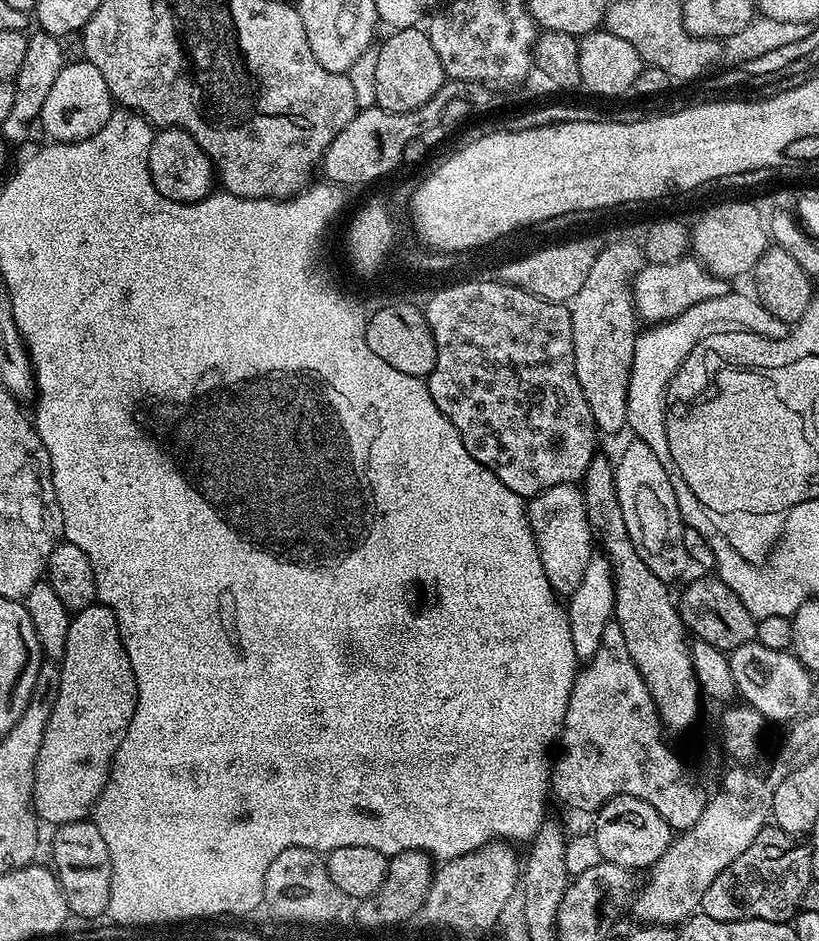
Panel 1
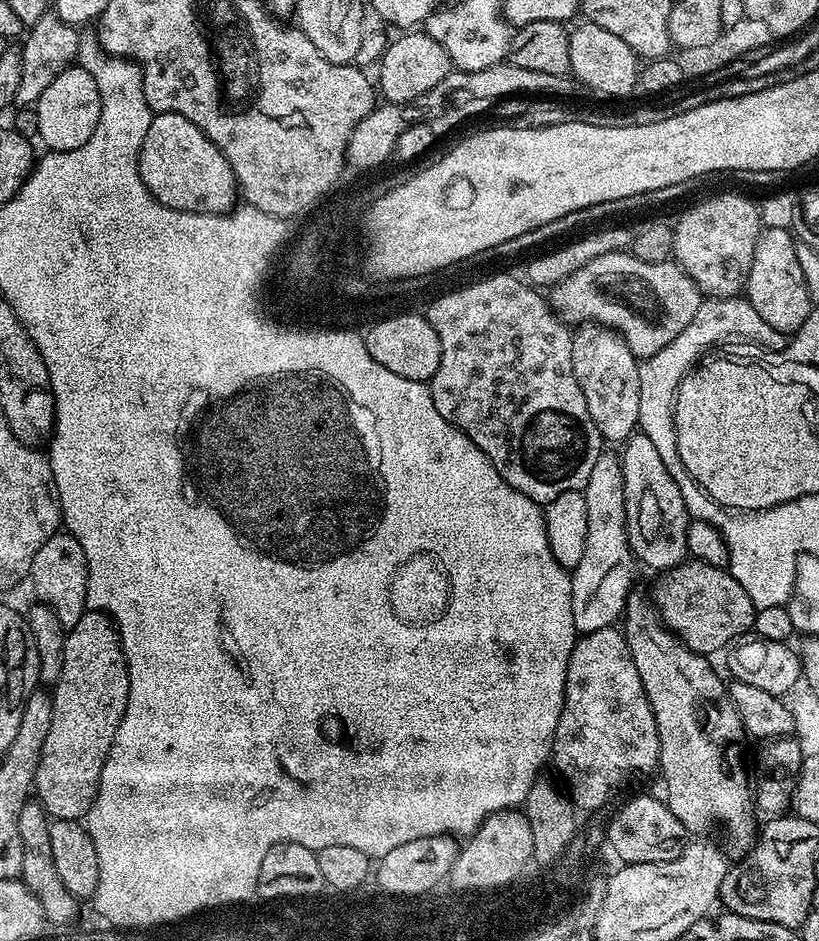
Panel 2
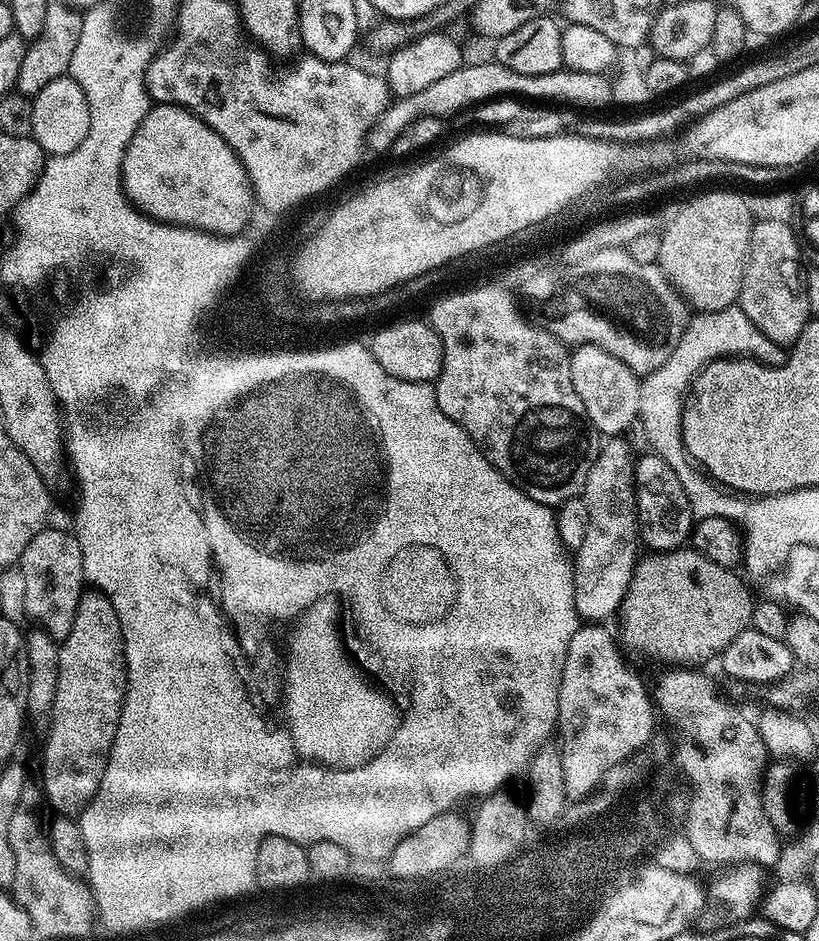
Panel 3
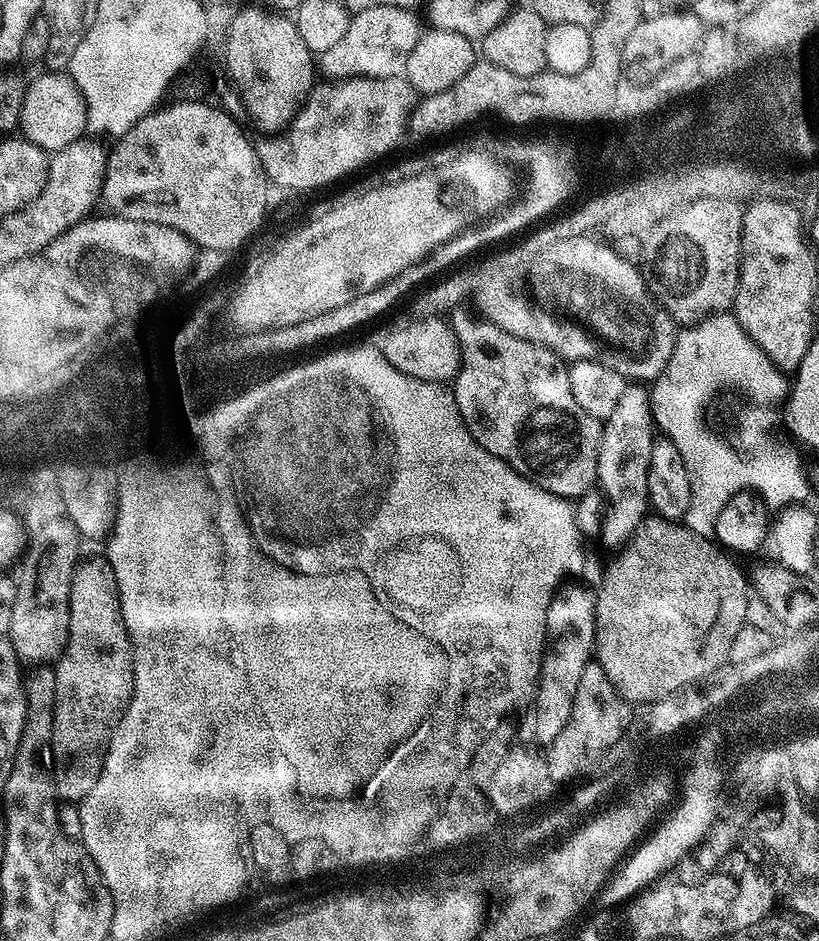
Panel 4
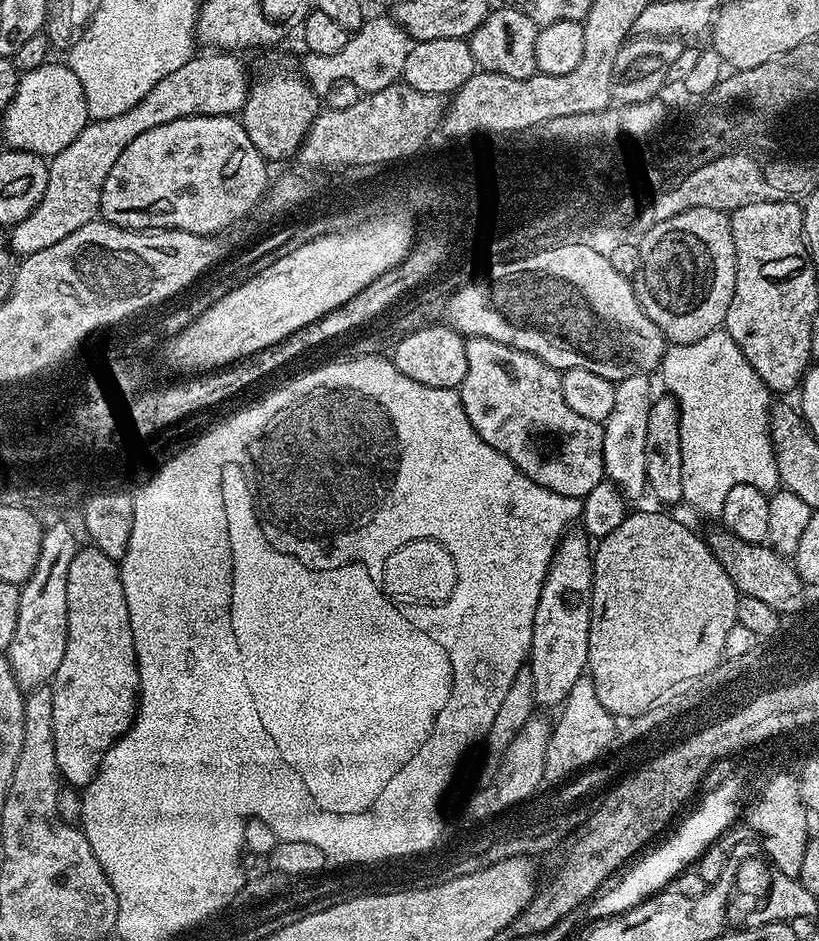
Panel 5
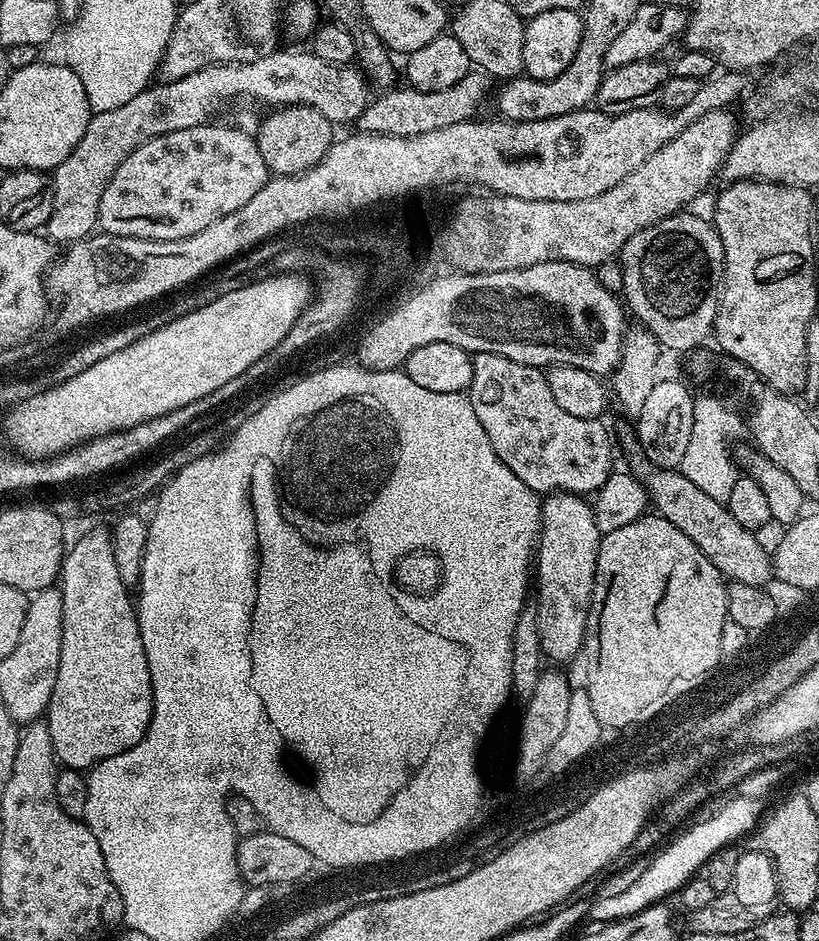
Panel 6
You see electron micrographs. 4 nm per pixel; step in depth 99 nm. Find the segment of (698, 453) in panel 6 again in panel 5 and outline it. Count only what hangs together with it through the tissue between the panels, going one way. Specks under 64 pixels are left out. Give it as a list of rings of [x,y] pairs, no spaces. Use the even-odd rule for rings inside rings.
[[[711,332],[706,338],[698,338],[698,342],[672,344],[664,353],[658,376],[668,387],[667,395],[680,408],[685,505],[689,504],[700,516],[716,518],[722,502],[726,502],[726,494],[734,486],[759,484],[766,493],[777,491],[777,481],[771,475],[760,478],[764,464],[771,465],[774,460],[770,427],[774,393],[762,382],[728,332]]]

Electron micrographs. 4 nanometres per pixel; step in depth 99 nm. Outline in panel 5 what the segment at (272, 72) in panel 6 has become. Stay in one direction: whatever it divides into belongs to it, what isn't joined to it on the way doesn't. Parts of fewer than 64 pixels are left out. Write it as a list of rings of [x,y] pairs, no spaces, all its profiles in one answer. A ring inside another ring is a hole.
[[[369,15],[364,24],[349,35],[342,50],[334,54],[308,52],[298,68],[318,97],[327,98],[332,88],[339,84],[349,84],[350,87],[357,88],[357,93],[367,94],[386,90],[386,86],[397,83],[403,77],[409,47],[410,37],[391,15]],[[216,50],[212,56],[192,55],[186,66],[178,66],[178,70],[170,70],[126,114],[118,114],[114,118],[92,120],[62,150],[51,157],[48,165],[48,185],[46,194],[42,194],[42,202],[22,222],[11,225],[10,247],[17,257],[23,258],[38,250],[46,250],[46,246],[54,246],[54,242],[62,242],[66,234],[74,234],[78,226],[86,226],[97,219],[102,198],[102,186],[106,186],[106,174],[110,174],[110,166],[118,162],[118,154],[138,138],[138,134],[146,134],[146,130],[154,130],[154,126],[162,126],[166,122],[174,122],[178,118],[191,116],[231,116],[239,113],[248,97],[250,72],[244,69],[239,55],[229,54],[224,50]]]

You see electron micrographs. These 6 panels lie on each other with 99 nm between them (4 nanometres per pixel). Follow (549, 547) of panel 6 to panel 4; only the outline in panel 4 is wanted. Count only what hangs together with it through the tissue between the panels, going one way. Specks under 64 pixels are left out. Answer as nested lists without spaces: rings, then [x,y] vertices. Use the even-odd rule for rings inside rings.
[[[563,587],[550,606],[546,616],[548,643],[544,661],[540,664],[540,678],[536,683],[534,709],[536,708],[536,740],[542,746],[552,745],[570,722],[572,698],[578,688],[578,678],[590,662],[596,643],[596,598],[593,589]]]

